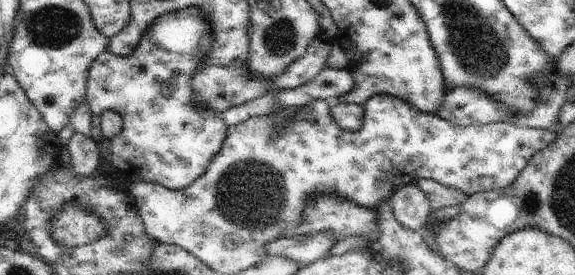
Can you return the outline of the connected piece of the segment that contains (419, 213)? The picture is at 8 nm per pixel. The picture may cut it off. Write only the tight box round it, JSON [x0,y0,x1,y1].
[390,184,432,231]

